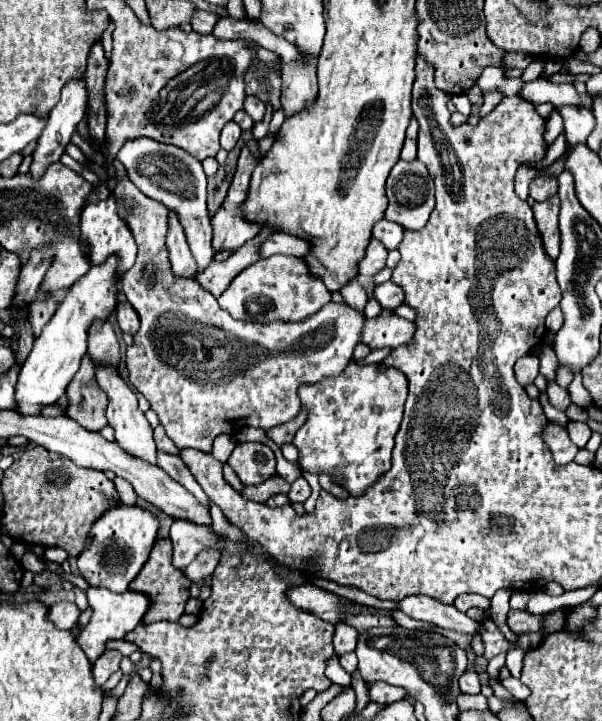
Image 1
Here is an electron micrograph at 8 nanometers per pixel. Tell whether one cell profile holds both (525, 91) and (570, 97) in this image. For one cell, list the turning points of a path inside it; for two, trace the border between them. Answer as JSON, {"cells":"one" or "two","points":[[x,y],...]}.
{"cells":"one","points":[[548,92]]}

